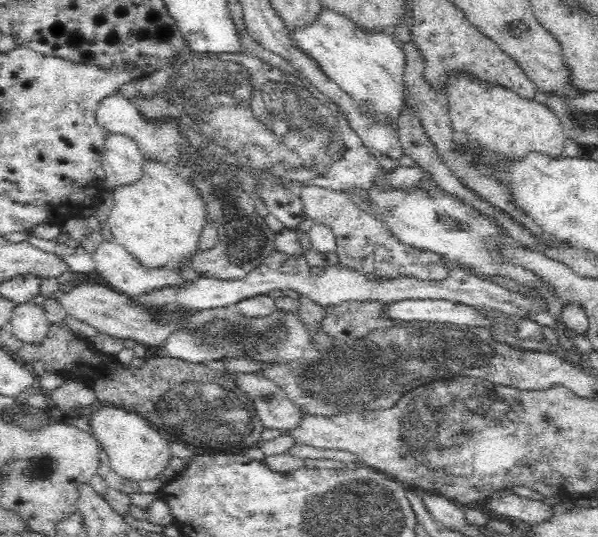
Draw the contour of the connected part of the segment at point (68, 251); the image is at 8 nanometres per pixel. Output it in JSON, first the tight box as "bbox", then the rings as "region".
{"bbox":[29,236,95,274],"region":[[[31,236],[29,244],[61,260],[69,271],[82,274],[82,272],[90,272],[95,269],[90,252],[81,246],[66,246],[60,237],[54,240],[42,240],[42,238]]]}

